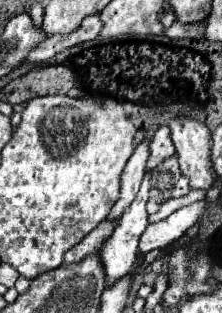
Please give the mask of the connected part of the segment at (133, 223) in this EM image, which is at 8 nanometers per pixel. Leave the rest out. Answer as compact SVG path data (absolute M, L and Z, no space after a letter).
M148 171L144 175L142 187L132 201L132 205L126 209L126 213L118 219L118 225L112 233L112 237L102 245L102 265L106 271L106 285L114 283L122 275L126 275L134 263L134 257L138 253L138 237L142 235L142 229L148 225L148 213L146 213L146 201L150 193L150 181L154 171Z

